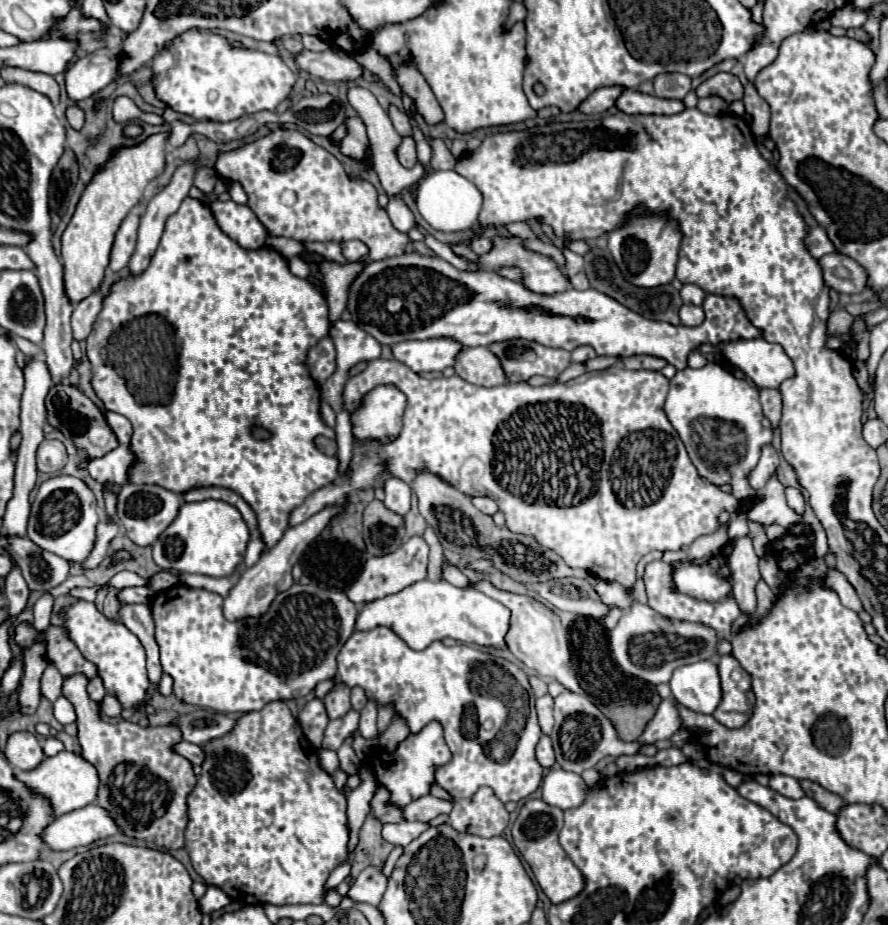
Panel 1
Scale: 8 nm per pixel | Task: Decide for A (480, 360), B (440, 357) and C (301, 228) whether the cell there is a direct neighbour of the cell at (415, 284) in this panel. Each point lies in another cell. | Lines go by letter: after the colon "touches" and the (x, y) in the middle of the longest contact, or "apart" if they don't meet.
A: touches (475, 345)
B: touches (429, 340)
C: touches (387, 257)

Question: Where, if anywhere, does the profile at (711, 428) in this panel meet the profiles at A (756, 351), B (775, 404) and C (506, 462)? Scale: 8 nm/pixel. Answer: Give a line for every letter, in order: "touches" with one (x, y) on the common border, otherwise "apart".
A: touches (753, 382)
B: touches (760, 403)
C: touches (683, 441)

